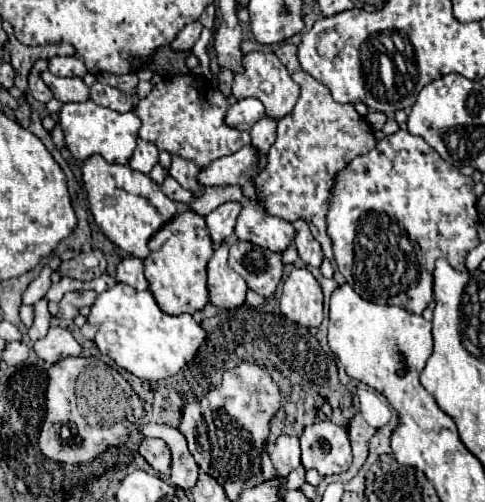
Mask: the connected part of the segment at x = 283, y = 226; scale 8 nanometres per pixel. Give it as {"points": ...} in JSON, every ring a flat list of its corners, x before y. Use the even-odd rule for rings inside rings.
{"points":[[256,199,244,203,238,221,236,221,236,237,260,245,264,249,282,253,296,237,296,229,292,223,282,221,280,217,268,215]]}

